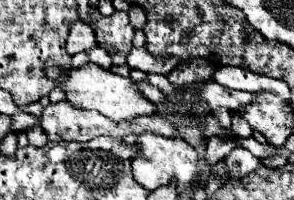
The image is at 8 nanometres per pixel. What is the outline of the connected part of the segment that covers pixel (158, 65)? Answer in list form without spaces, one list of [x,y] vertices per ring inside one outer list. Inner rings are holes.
[[[132,48],[126,54],[126,64],[130,68],[138,68],[148,74],[168,74],[170,70],[176,68],[178,60],[176,58],[154,58],[152,54],[148,54],[146,48]]]

